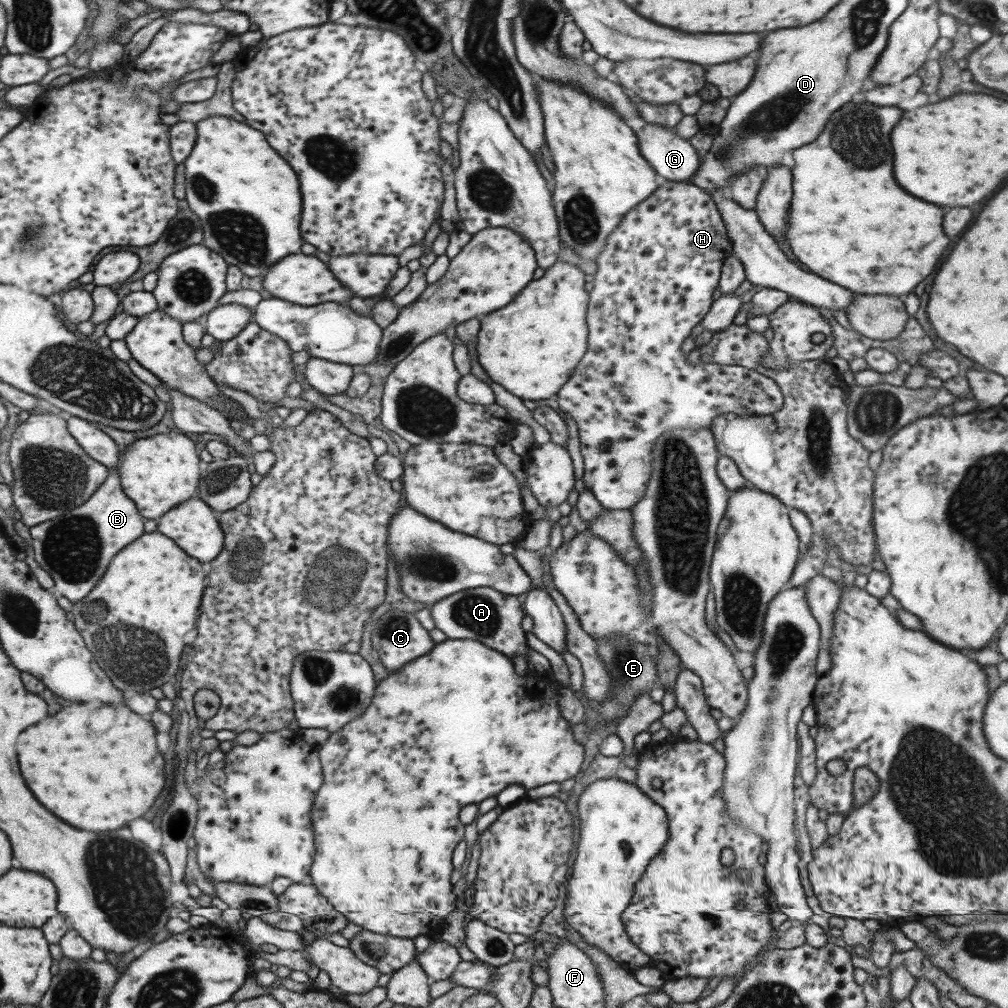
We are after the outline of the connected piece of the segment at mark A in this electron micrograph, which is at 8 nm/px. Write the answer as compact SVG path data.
M492 588L461 590L430 605L434 628L440 629L450 640L474 640L514 659L522 654L528 660L526 632L522 630L525 616L518 598Z

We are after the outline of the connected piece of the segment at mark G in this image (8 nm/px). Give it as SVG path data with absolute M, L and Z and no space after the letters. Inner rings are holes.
M647 124L635 134L642 157L661 180L688 183L703 164L690 141L670 128Z

